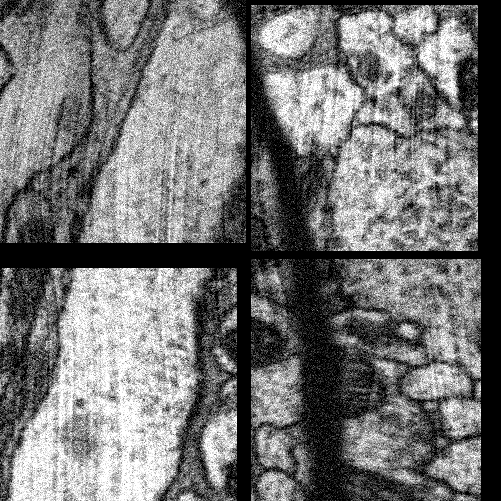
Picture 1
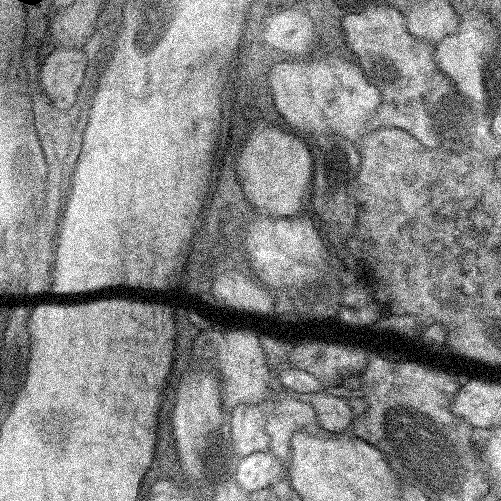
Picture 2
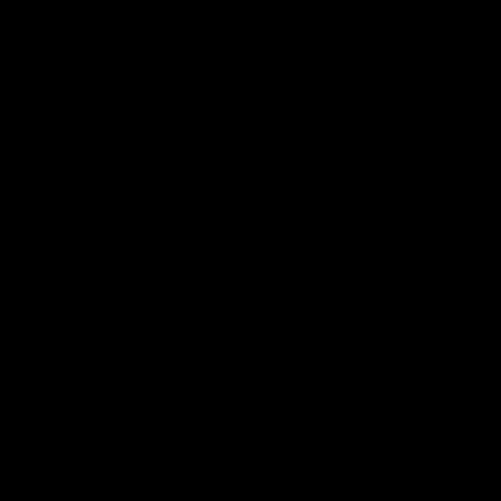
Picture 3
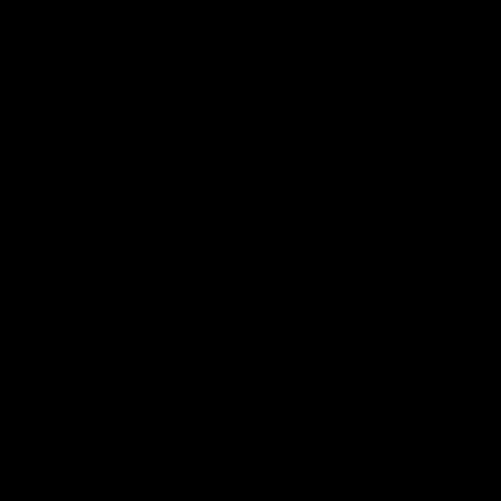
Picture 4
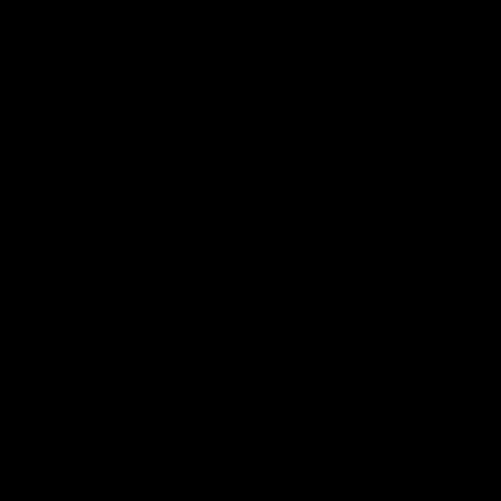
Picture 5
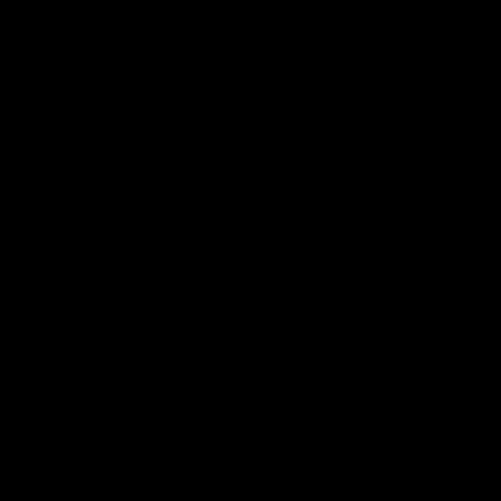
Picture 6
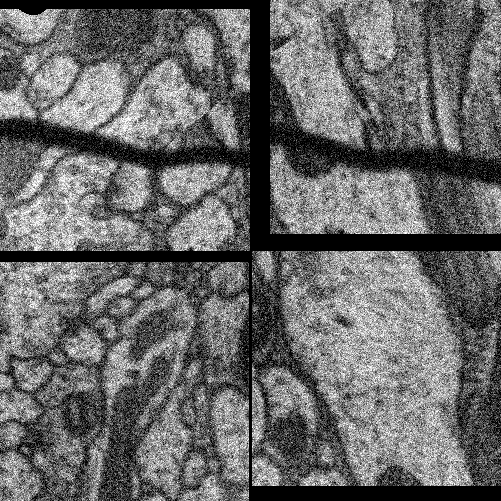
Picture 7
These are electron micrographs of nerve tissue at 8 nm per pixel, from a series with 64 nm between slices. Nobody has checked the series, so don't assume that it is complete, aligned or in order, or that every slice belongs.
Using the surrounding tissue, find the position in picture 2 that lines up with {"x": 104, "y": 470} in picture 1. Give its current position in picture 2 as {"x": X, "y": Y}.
{"x": 78, "y": 471}

